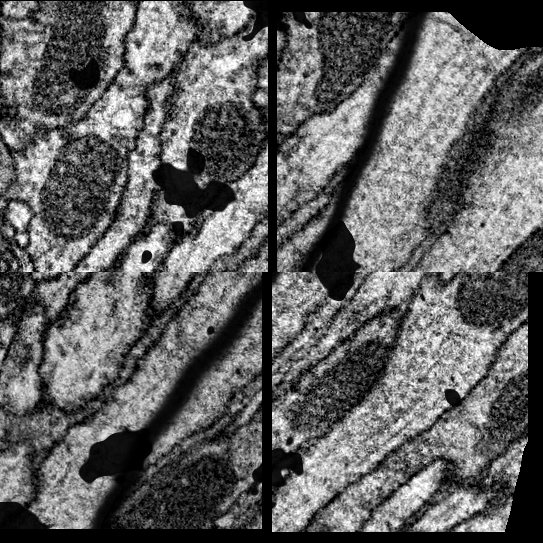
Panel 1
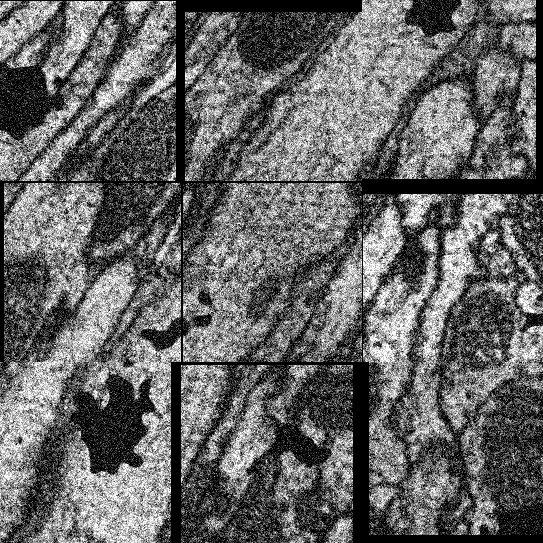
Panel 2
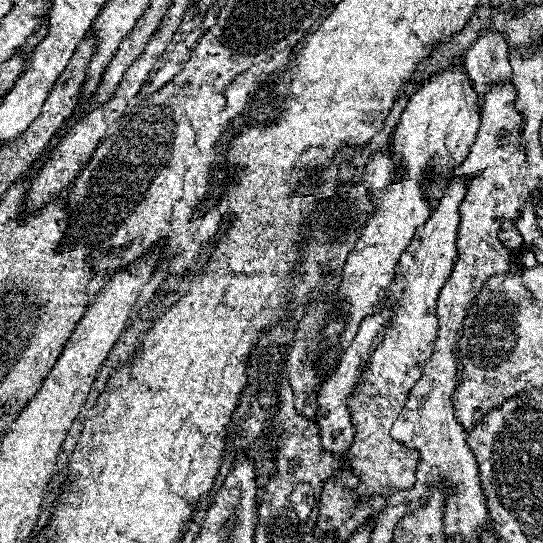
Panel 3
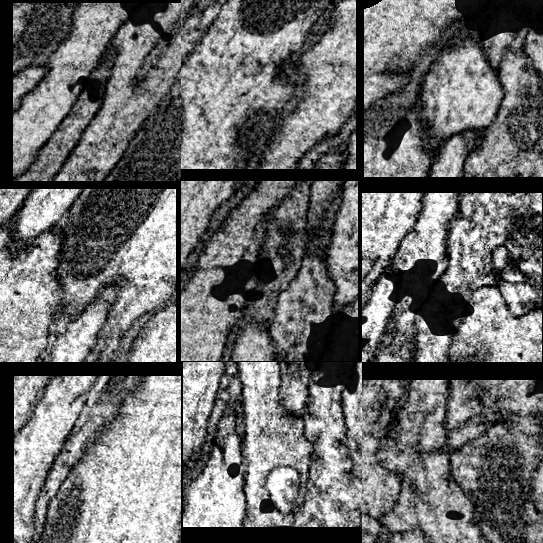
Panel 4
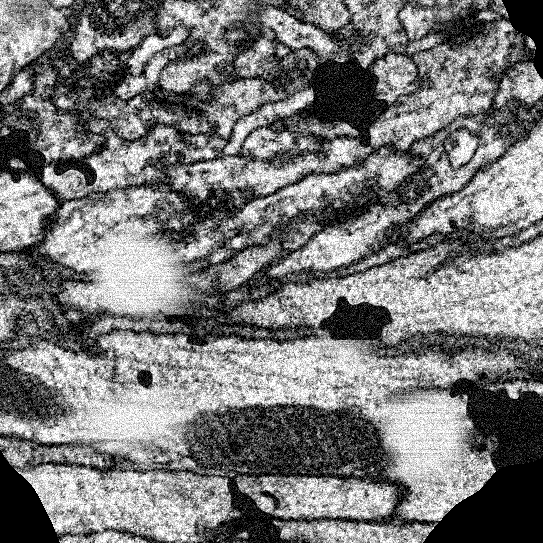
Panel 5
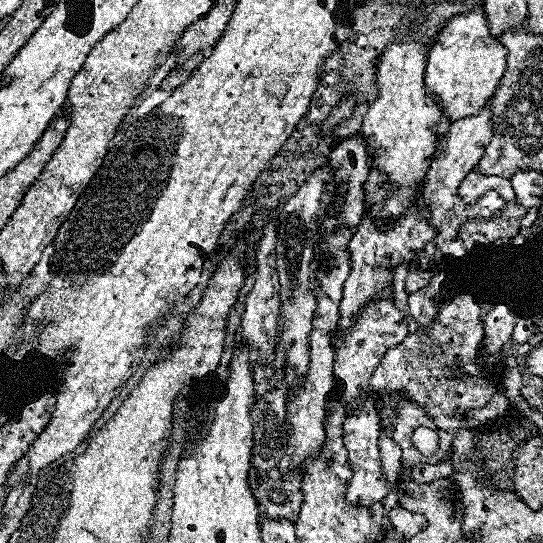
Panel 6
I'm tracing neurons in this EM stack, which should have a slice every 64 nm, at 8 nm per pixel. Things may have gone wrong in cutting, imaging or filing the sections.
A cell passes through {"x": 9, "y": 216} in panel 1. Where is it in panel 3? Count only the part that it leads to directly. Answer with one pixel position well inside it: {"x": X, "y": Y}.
{"x": 542, "y": 282}

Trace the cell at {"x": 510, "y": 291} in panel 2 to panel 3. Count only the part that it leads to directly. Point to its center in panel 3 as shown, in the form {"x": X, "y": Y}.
{"x": 511, "y": 342}

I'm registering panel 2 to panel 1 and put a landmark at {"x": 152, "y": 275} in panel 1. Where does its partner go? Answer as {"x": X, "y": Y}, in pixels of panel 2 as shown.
{"x": 393, "y": 252}

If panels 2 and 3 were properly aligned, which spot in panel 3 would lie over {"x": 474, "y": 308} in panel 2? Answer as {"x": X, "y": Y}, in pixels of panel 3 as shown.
{"x": 490, "y": 293}

